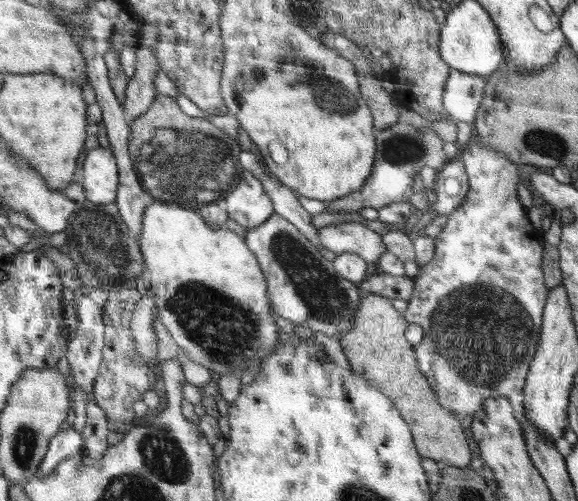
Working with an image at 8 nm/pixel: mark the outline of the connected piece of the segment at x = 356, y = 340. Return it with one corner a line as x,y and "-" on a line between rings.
369,294
362,297
358,312
355,312
354,328
338,339
349,360
352,371
375,382
391,401
399,404
399,412
407,416
407,424
415,428
415,444
425,458
432,458
445,466
469,468
471,448
461,428
461,415
453,413
440,404
431,383
420,372
415,348
406,340
409,326
404,312
395,308
395,300

